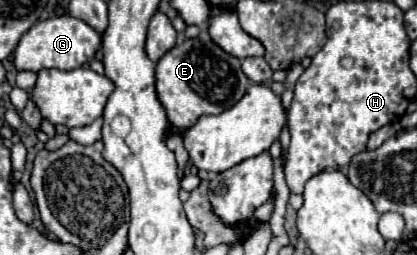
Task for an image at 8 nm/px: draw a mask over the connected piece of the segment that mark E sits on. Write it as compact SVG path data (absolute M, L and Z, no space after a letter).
M185 38L181 44L173 46L163 60L159 58L155 66L157 98L163 104L171 126L179 130L187 130L203 114L221 114L235 106L247 92L247 86L249 80L241 72L239 58L227 54L213 40Z

